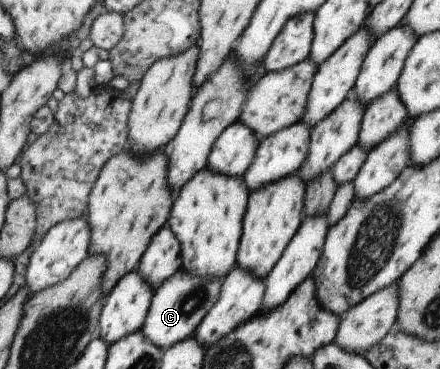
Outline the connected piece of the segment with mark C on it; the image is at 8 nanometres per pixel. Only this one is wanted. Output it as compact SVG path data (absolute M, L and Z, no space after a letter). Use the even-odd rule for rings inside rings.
M178 269L153 290L150 306L140 328L144 338L152 341L152 344L161 350L165 350L179 340L188 336L192 337L198 323L204 318L209 308L214 306L222 281L223 278L216 275L199 277L192 271Z

